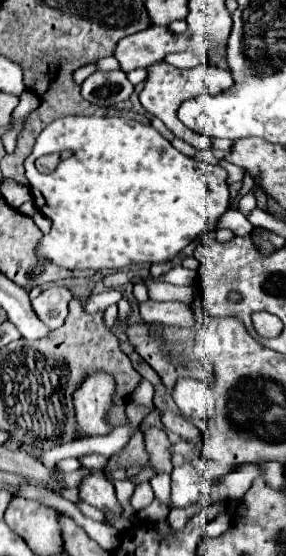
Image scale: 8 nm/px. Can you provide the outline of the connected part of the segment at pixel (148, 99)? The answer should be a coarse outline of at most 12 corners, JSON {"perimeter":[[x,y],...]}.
{"perimeter":[[162,61],[148,67],[140,103],[196,149],[212,139],[184,127],[176,111],[190,97],[218,95],[228,69],[188,71]]}

